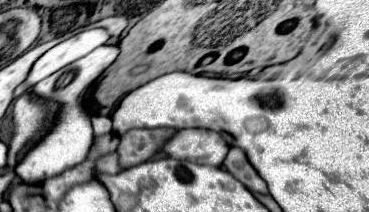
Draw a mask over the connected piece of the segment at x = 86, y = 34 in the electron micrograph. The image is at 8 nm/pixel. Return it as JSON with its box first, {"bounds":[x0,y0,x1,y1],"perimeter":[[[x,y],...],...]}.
{"bounds":[27,28,109,86],"perimeter":[[[89,28],[83,30],[63,42],[59,42],[57,46],[53,46],[51,50],[47,50],[31,68],[29,76],[27,76],[27,84],[35,86],[39,80],[51,76],[53,72],[61,70],[63,66],[83,58],[85,54],[89,54],[91,50],[95,50],[97,46],[103,46],[109,40],[107,30],[103,28]]]}

